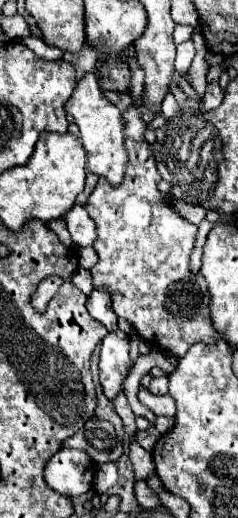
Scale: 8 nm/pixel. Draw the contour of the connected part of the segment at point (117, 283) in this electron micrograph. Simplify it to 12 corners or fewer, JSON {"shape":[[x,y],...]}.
{"shape":[[130,70],[124,180],[84,204],[96,288],[150,346],[220,336],[188,266],[196,226],[160,200]]}

